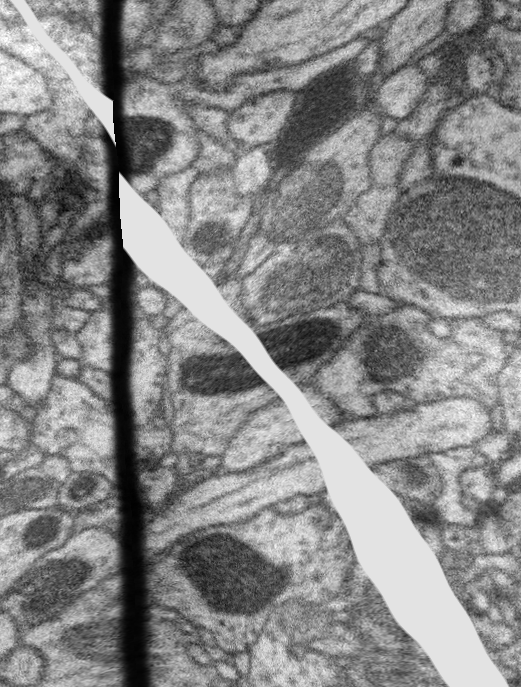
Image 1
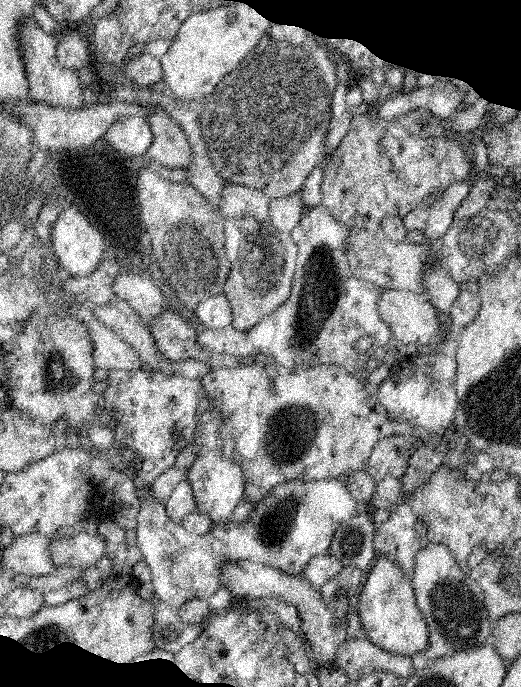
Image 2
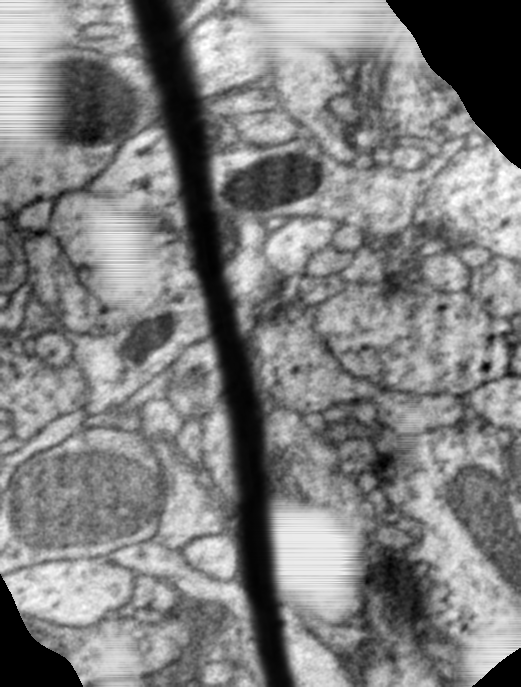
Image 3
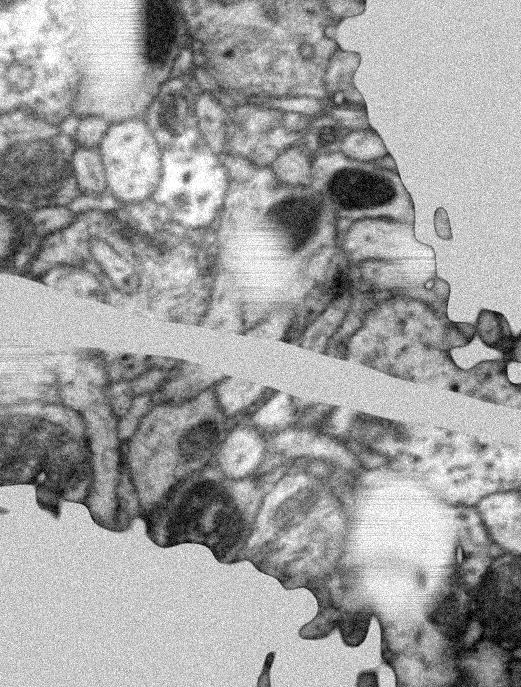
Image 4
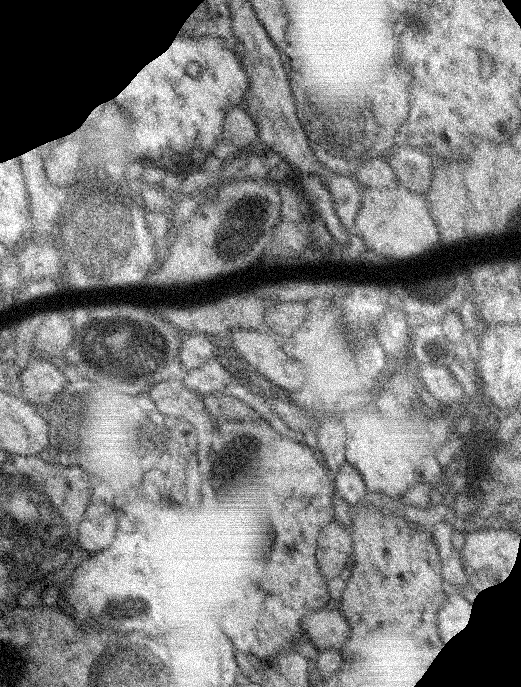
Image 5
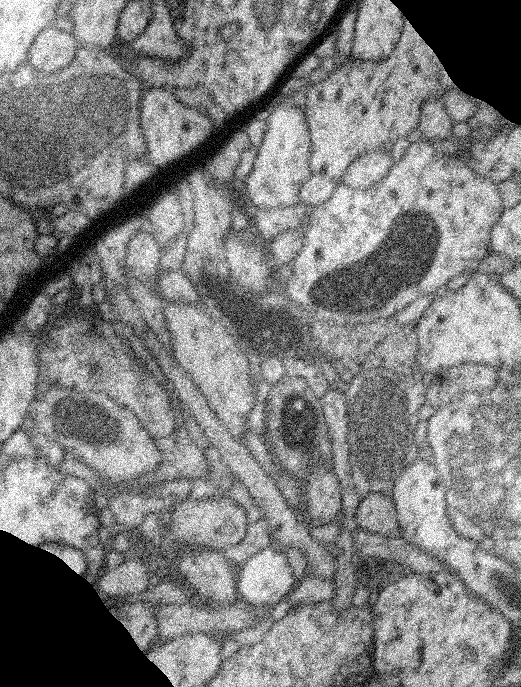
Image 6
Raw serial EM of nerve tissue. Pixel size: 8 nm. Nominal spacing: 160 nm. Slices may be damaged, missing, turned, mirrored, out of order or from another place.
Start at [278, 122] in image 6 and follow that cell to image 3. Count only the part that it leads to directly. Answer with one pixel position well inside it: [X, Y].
[290, 247]

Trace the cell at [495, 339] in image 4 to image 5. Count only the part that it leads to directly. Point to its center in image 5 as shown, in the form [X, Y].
[334, 545]

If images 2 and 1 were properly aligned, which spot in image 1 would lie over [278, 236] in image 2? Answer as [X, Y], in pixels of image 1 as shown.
[342, 278]

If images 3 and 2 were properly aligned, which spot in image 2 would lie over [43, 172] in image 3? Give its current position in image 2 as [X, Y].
[497, 348]

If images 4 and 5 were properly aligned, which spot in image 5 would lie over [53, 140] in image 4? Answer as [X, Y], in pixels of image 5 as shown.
[370, 134]

